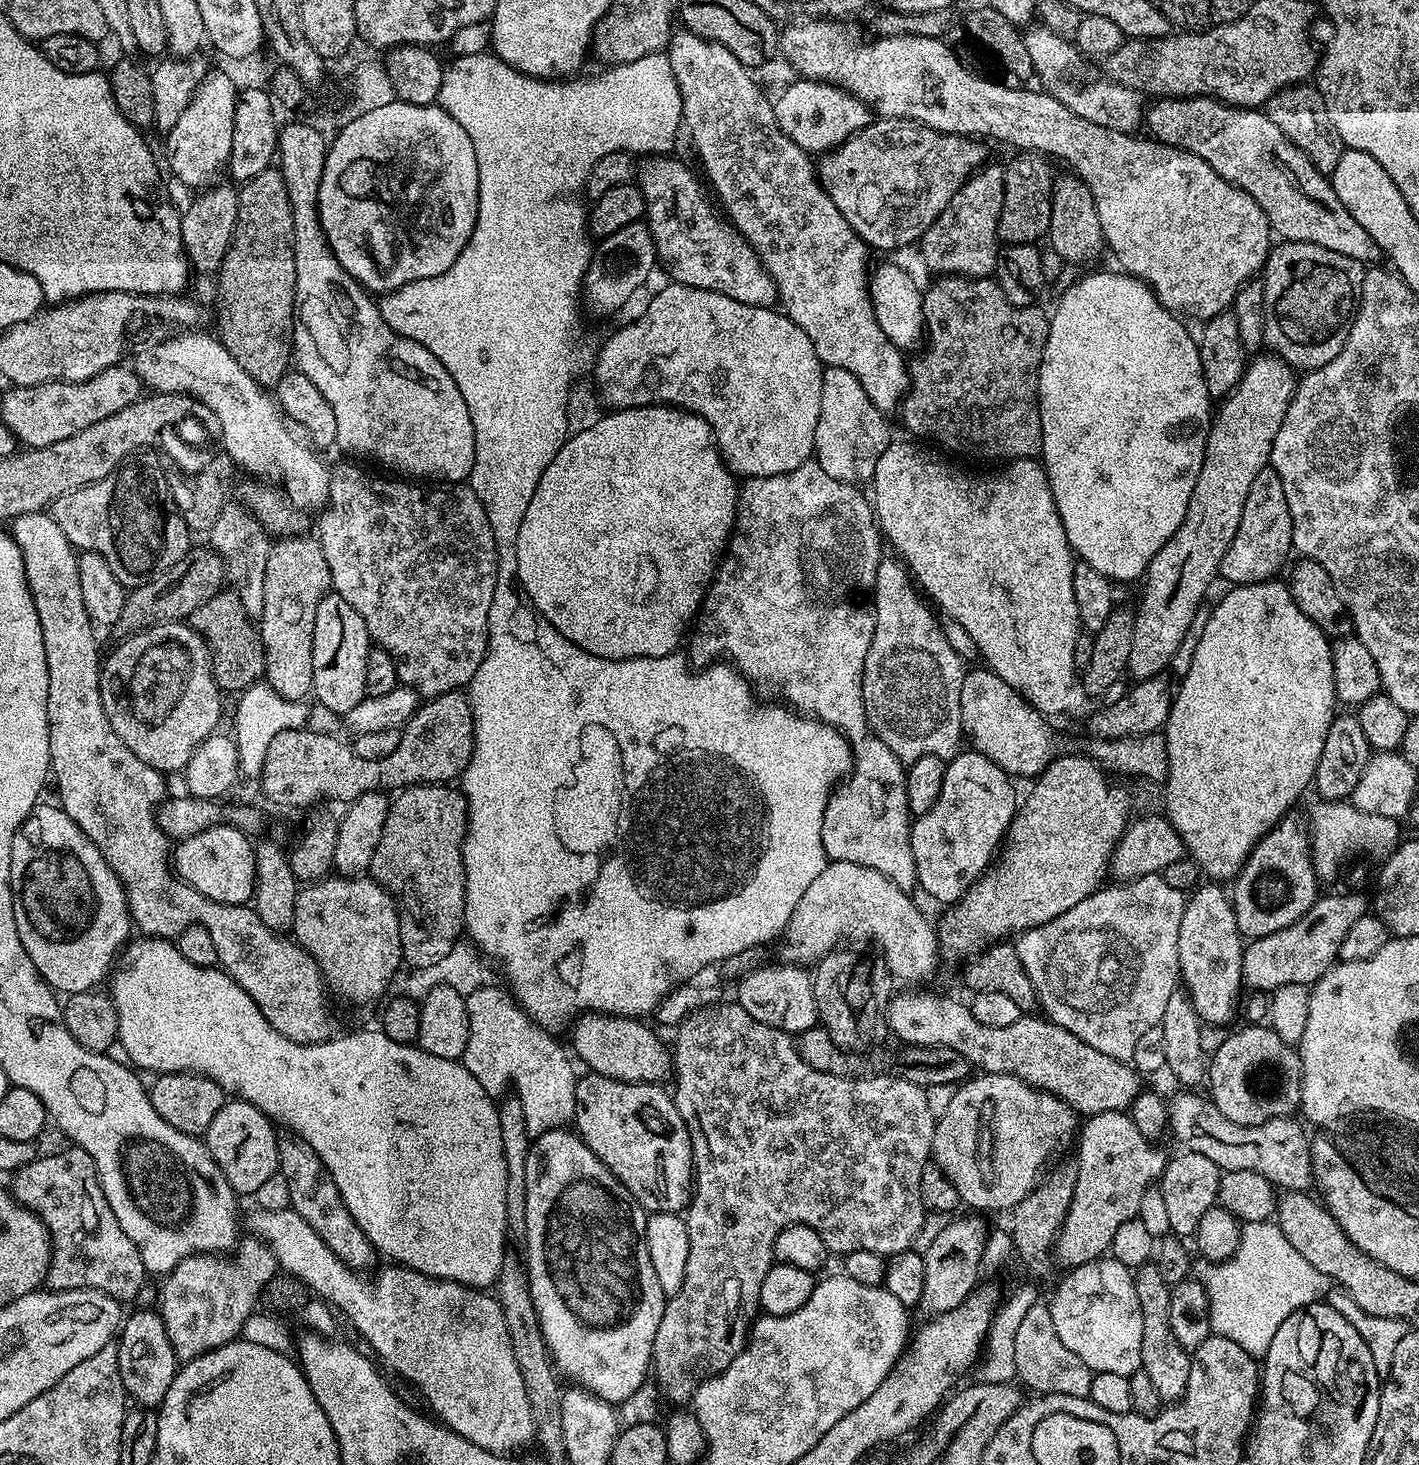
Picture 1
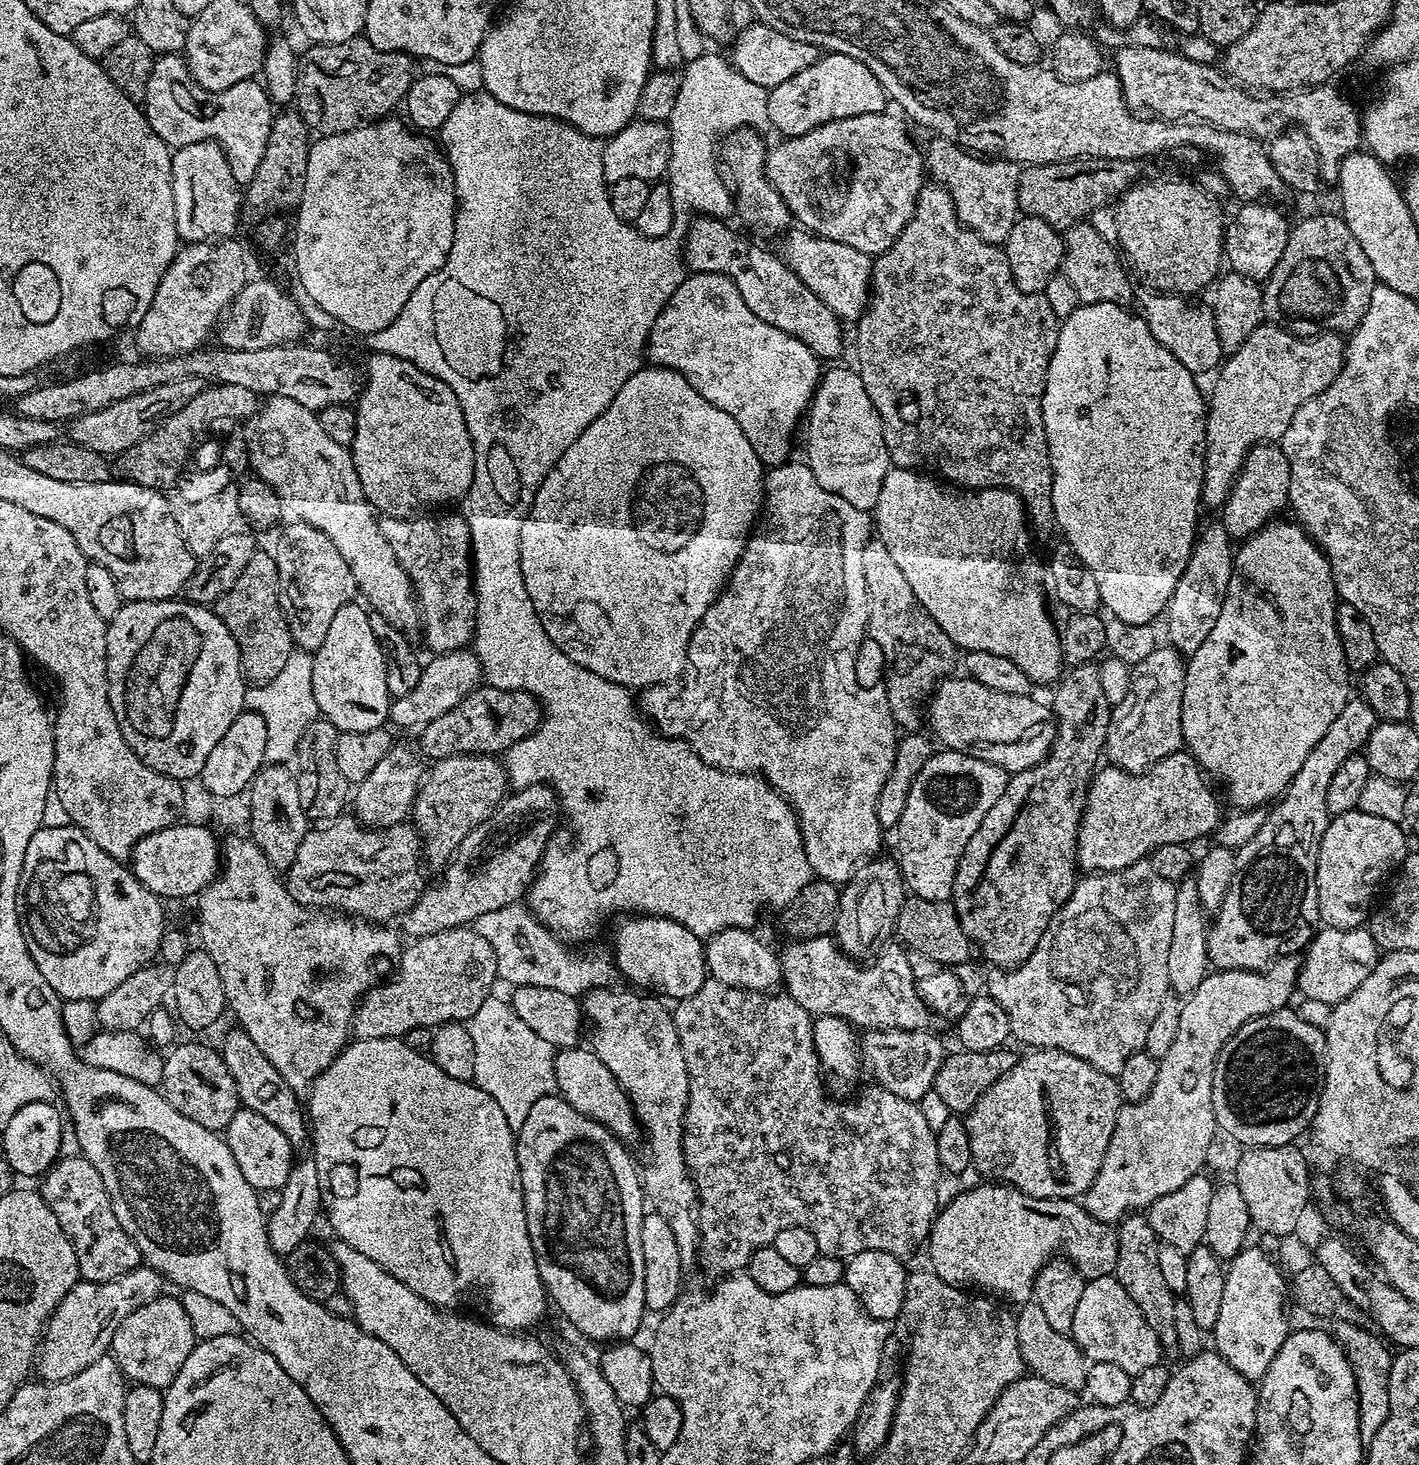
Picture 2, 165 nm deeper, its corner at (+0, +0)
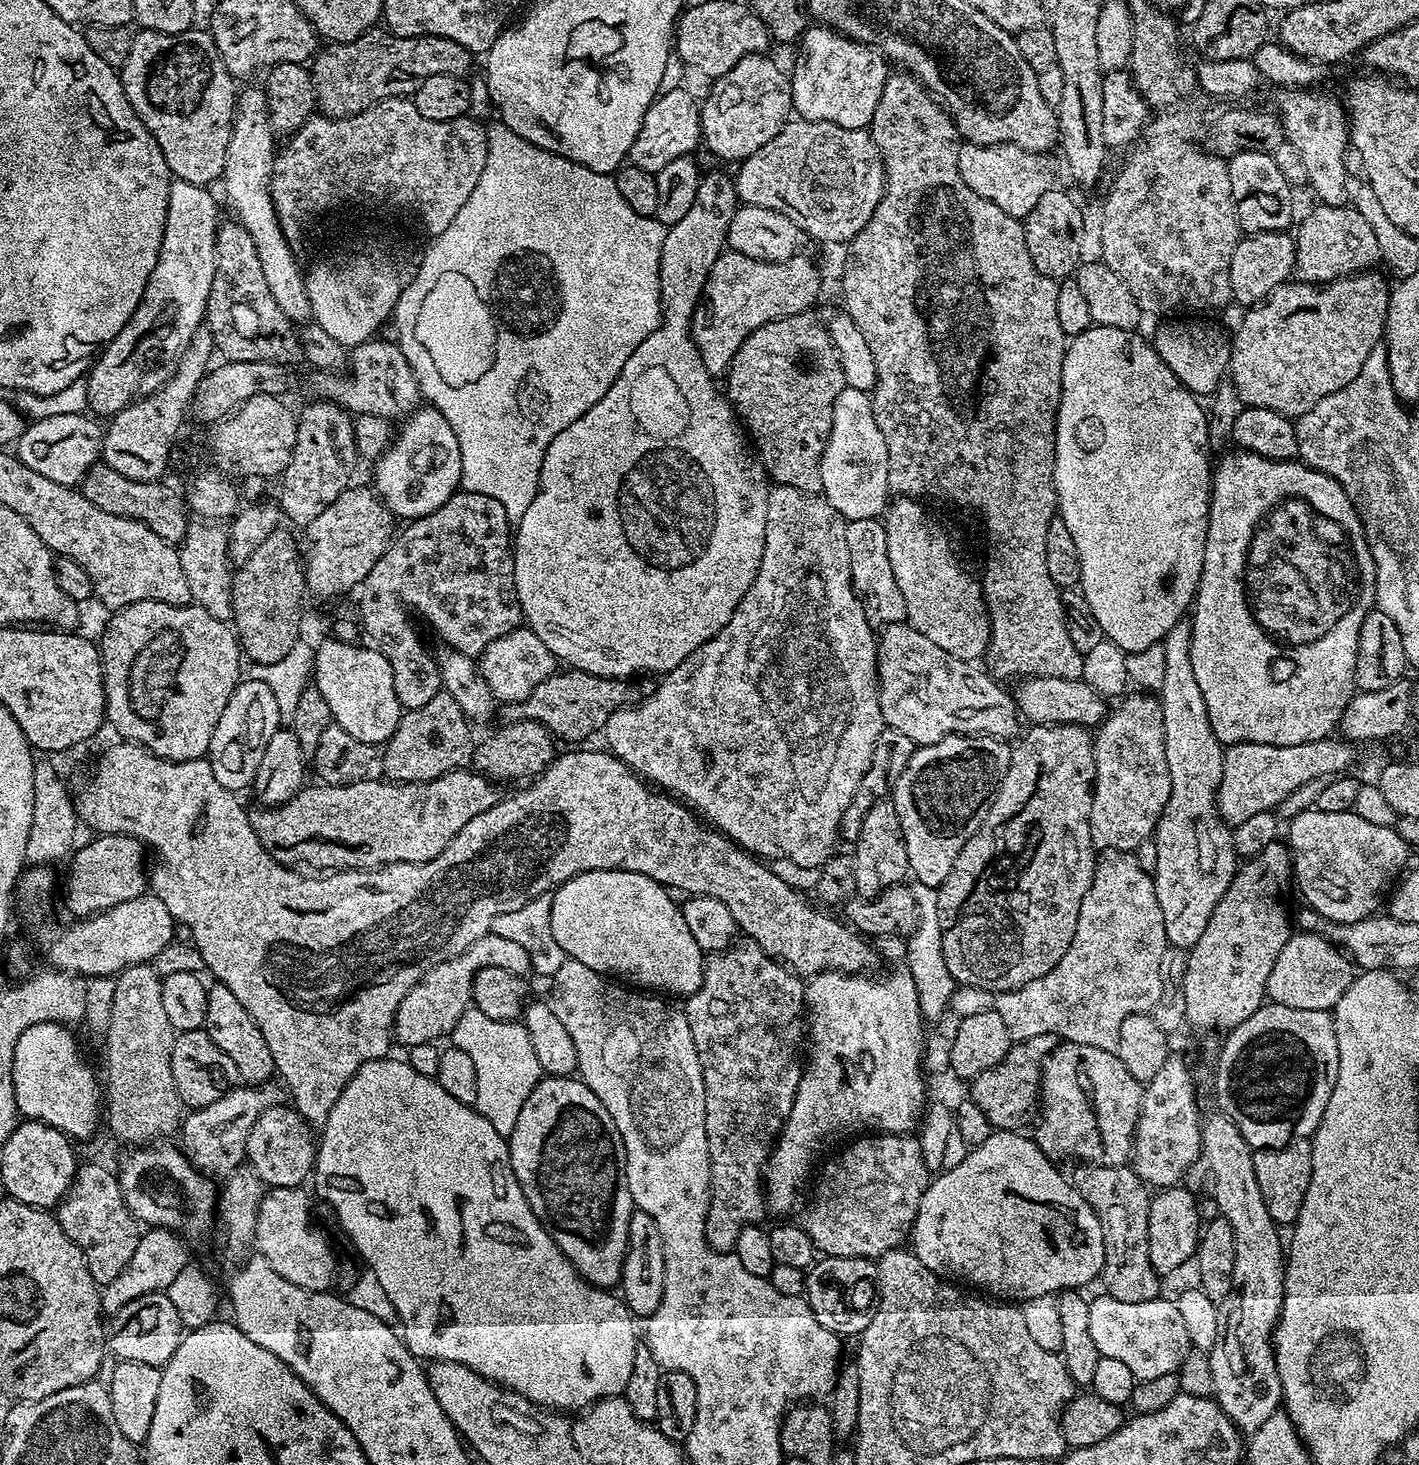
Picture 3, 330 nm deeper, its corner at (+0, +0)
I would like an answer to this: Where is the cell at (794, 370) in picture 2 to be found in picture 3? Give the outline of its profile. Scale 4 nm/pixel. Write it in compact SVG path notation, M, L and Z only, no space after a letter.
M731 250L721 252L708 275L698 310L692 315L690 329L700 361L714 378L727 373L738 346L755 328L771 320L809 311L820 292L820 272L805 254L788 260L755 260Z

